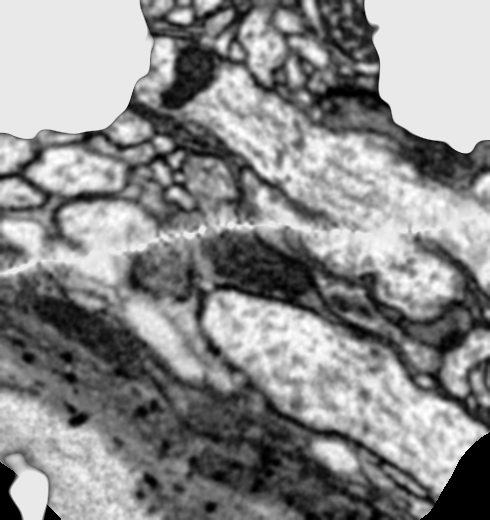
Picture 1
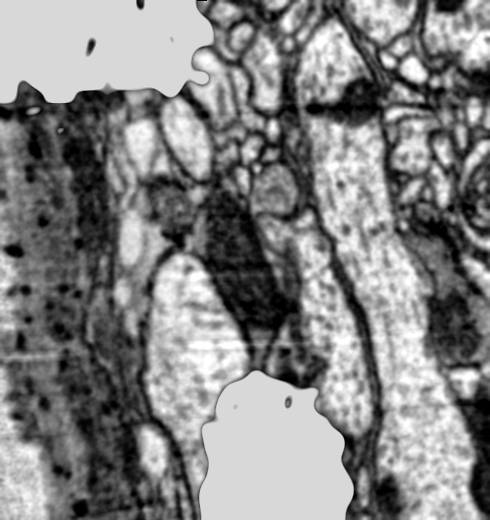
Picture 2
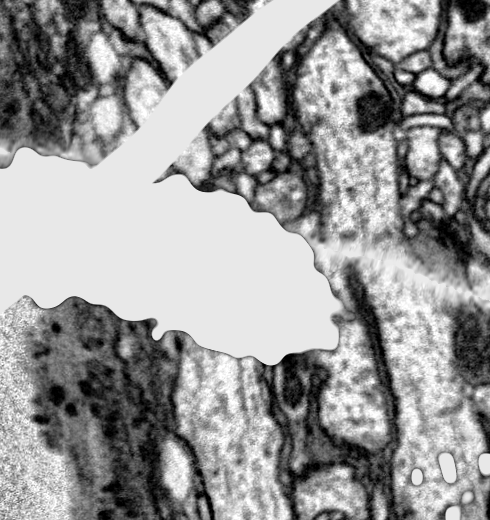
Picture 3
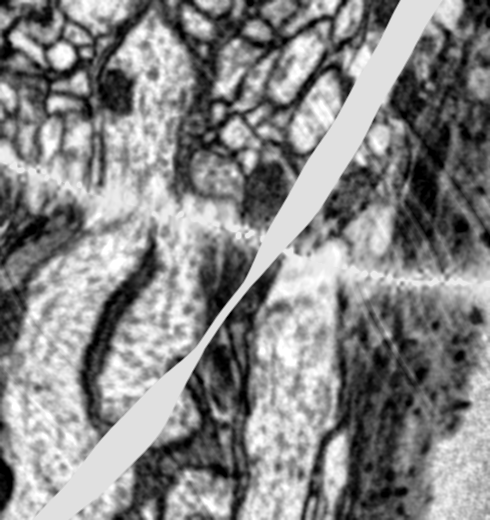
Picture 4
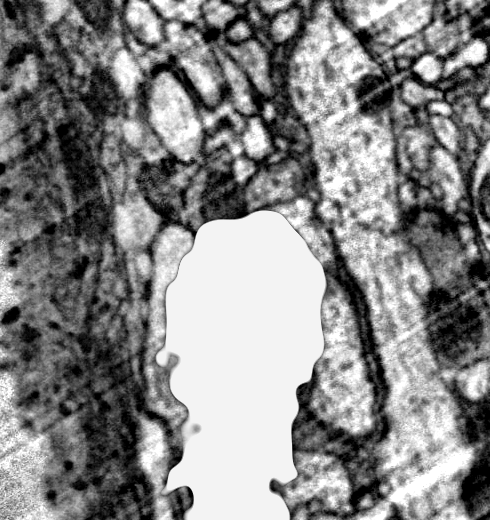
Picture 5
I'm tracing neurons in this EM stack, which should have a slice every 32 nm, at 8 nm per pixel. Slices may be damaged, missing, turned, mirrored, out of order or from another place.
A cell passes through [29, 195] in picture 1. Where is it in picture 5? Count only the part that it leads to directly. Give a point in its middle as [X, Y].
[140, 18]

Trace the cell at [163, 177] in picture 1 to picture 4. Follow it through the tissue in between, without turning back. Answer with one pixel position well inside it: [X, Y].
[232, 134]

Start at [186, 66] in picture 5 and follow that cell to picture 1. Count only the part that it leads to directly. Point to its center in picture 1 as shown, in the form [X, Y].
[71, 169]

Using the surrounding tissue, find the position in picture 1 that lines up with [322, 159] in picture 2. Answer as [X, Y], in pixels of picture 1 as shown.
[214, 121]

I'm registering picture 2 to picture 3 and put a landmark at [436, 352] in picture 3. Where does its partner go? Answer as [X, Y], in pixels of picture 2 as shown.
[413, 335]

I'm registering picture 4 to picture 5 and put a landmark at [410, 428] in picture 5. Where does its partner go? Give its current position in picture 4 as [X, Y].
[58, 415]

